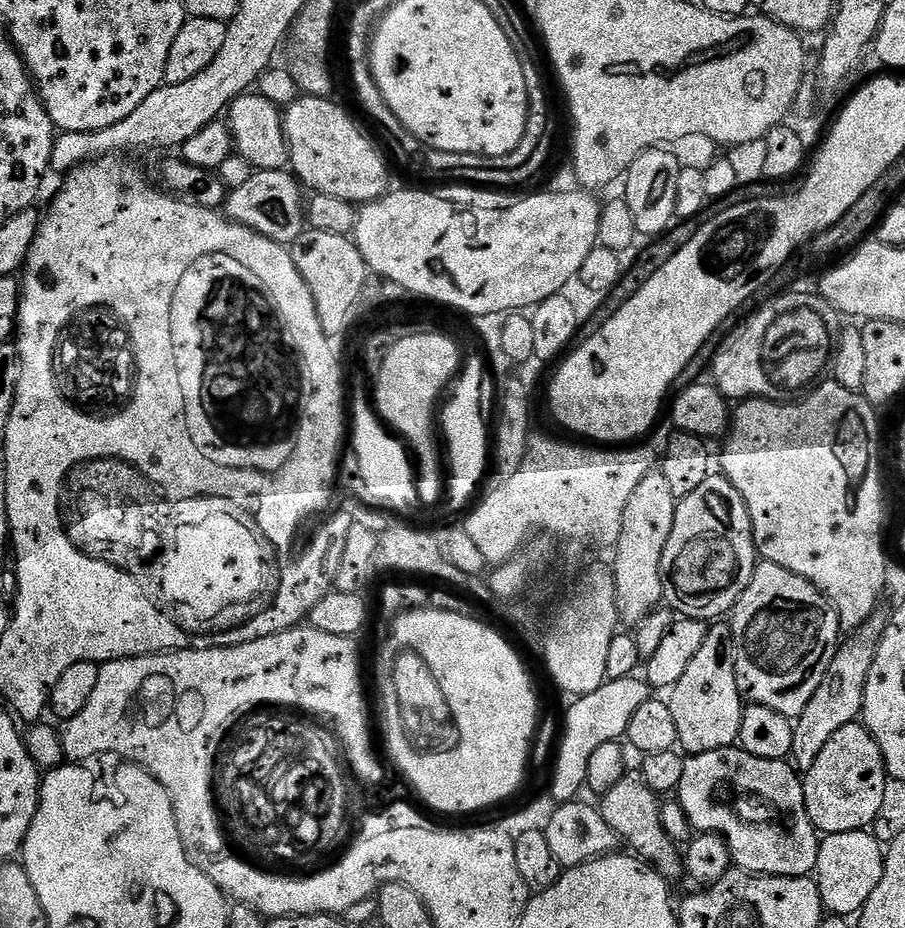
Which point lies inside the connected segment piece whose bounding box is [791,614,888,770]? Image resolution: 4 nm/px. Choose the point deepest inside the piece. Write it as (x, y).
(839, 700)

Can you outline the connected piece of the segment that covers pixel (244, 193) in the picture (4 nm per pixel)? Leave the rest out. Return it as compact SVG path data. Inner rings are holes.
M253 171L250 182L231 189L226 196L229 221L249 228L257 236L264 236L276 244L291 246L306 228L306 204L300 201L302 188L287 171Z

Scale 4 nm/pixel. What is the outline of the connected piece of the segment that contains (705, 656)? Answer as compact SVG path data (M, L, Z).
M716 622L709 627L702 650L690 658L686 674L678 678L669 696L672 697L667 697L666 703L670 714L674 716L676 739L685 753L697 756L723 748L731 749L739 741L746 704L736 681L732 629L727 623Z

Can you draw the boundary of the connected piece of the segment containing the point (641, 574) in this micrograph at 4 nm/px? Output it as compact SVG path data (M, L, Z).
M659 470L646 474L634 494L630 494L630 502L626 502L620 536L614 541L616 561L610 565L616 587L616 614L623 623L625 620L631 626L636 626L661 607L664 599L660 573L662 550L666 550L670 530L674 526L677 503L678 497L670 494L670 485Z

